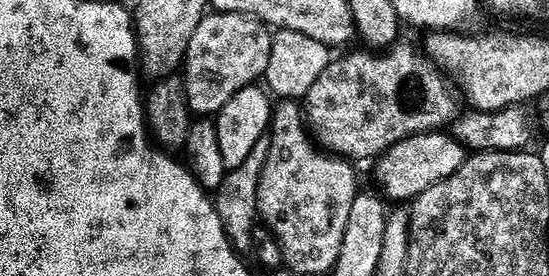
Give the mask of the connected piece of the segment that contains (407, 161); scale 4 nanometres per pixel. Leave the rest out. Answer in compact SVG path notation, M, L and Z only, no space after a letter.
M449 131L425 132L396 142L396 146L377 157L374 176L392 199L413 202L424 190L436 186L436 182L450 178L464 164L467 155L467 148Z

